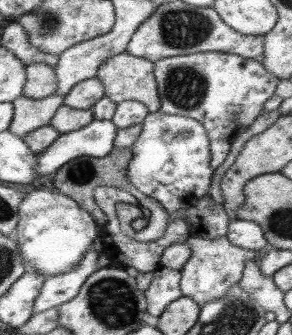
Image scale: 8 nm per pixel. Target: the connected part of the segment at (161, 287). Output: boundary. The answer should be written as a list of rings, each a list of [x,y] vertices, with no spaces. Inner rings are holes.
[[[158,267],[153,273],[153,279],[145,289],[144,296],[147,302],[147,314],[159,317],[172,301],[182,296],[181,272],[177,269]]]

